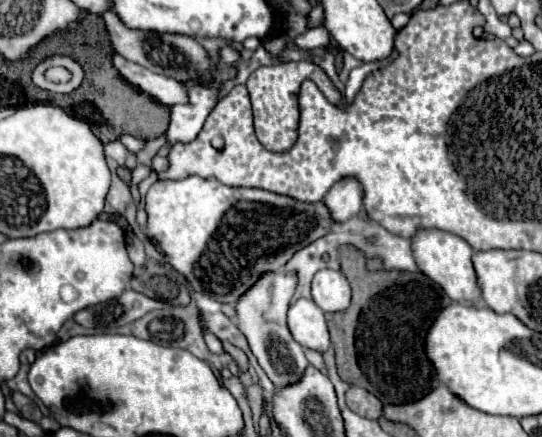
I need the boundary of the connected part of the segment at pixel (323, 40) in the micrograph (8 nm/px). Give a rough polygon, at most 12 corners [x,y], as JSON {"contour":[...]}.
{"contour":[[324,26],[310,28],[294,42],[302,50],[326,48],[330,36]]}

